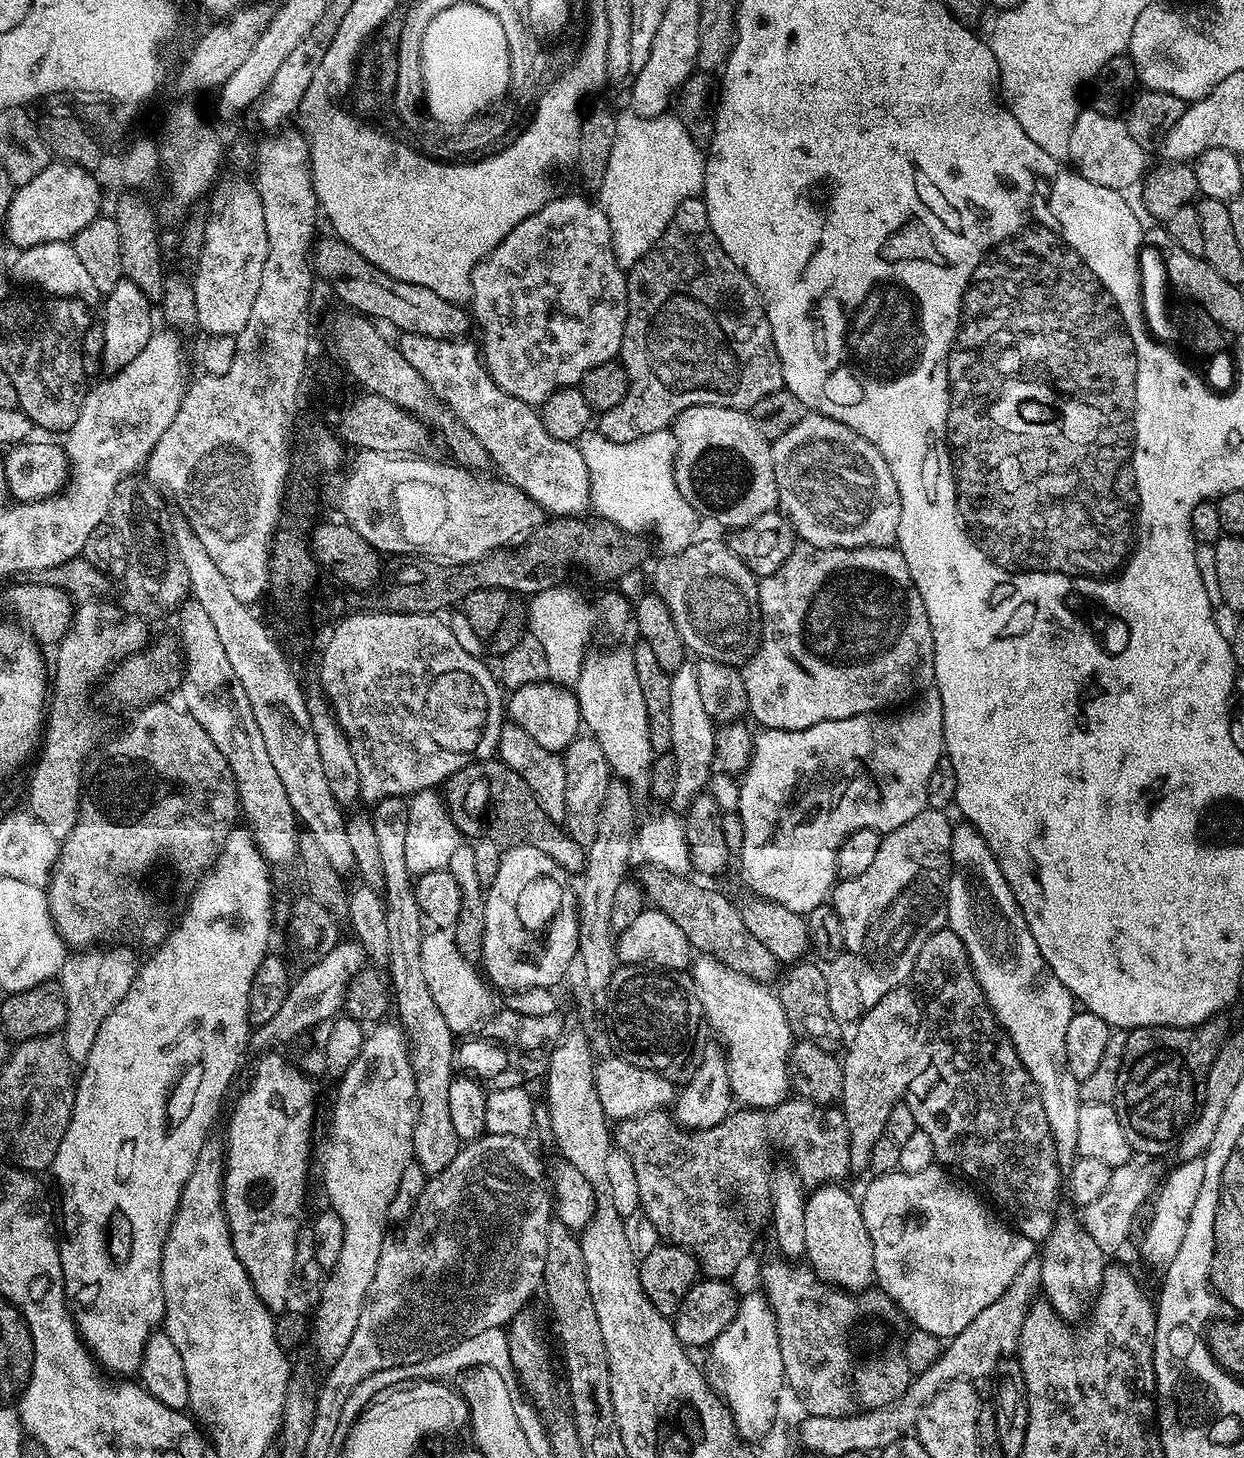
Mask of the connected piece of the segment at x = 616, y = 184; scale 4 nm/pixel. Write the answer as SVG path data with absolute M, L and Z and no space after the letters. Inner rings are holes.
M625 110L616 116L614 150L610 150L610 166L598 189L598 203L610 222L614 258L621 268L634 267L662 238L674 210L686 198L703 193L705 159L701 145L690 138L674 114L638 116Z

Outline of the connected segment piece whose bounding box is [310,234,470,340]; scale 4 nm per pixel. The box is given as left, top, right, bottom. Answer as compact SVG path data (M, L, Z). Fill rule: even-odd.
M328 234L325 240L317 239L310 253L310 264L315 275L320 276L332 287L332 292L341 300L345 309L373 321L385 320L397 328L397 333L418 334L426 338L458 340L470 332L470 316L461 305L426 290L426 286L414 286L414 282L402 282L366 262L358 250L354 250L345 240Z

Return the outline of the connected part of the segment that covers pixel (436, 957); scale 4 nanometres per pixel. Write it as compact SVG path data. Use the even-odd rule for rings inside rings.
M432 930L425 935L422 942L422 975L426 978L426 990L430 990L439 1013L446 1018L446 1026L450 1026L454 1034L471 1034L494 1015L493 989L485 983L477 969L477 973L472 969L471 964L458 950L451 931Z

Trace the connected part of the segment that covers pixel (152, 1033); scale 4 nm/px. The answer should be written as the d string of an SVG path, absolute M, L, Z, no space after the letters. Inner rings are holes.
M236 826L228 833L224 840L222 851L215 857L214 863L209 867L200 879L200 885L192 892L191 898L182 913L175 921L174 927L169 932L164 943L155 949L156 952L148 961L139 965L134 982L130 986L130 990L126 990L126 998L122 998L122 1002L118 1002L118 1006L114 1006L114 1010L110 1010L110 1014L106 1018L106 1022L102 1022L102 1026L98 1030L98 1038L94 1038L94 1046L90 1046L90 1054L88 1059L83 1061L82 1068L84 1073L79 1073L78 1083L76 1086L76 1101L72 1107L72 1117L70 1118L70 1126L66 1130L66 1134L62 1134L62 1142L58 1146L58 1154L54 1154L54 1162L50 1169L51 1175L56 1175L56 1184L60 1187L60 1192L64 1195L64 1201L60 1204L60 1216L64 1219L64 1236L68 1240L61 1239L58 1247L60 1250L60 1265L64 1271L64 1296L68 1300L68 1311L72 1314L72 1321L76 1324L76 1330L80 1333L80 1339L84 1341L84 1347L92 1353L97 1364L105 1373L113 1374L117 1372L117 1377L128 1378L133 1374L139 1373L140 1363L142 1362L142 1354L146 1350L146 1342L152 1337L153 1332L157 1331L164 1323L164 1291L162 1290L162 1274L160 1267L162 1266L162 1254L164 1253L164 1243L168 1237L168 1231L172 1225L174 1214L178 1210L178 1202L182 1198L182 1190L186 1186L186 1182L190 1178L190 1174L194 1174L194 1166L198 1162L198 1154L202 1150L202 1146L207 1144L213 1135L212 1123L216 1120L216 1115L220 1112L220 1107L224 1104L224 1095L228 1092L228 1087L232 1084L232 1079L236 1076L236 1071L240 1068L240 1063L244 1060L244 1051L250 1048L250 1025L248 1023L248 999L250 998L250 982L254 982L254 970L258 970L258 966L262 962L262 958L269 955L268 939L272 936L272 880L268 877L270 866L265 860L264 855L256 848L252 842L252 833L247 827Z

